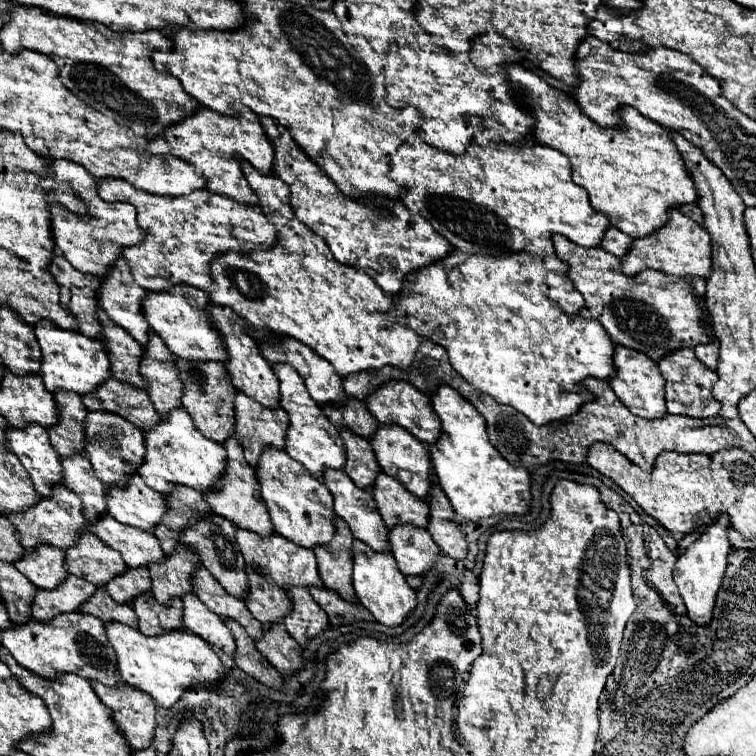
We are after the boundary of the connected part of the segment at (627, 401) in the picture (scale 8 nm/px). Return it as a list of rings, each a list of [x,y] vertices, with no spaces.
[[[616,346],[614,350],[614,364],[618,366],[618,374],[610,380],[610,388],[618,396],[618,400],[634,414],[640,418],[662,418],[668,414],[666,402],[664,402],[664,378],[658,370],[658,364],[644,354],[638,354],[634,350],[626,350],[622,346]]]

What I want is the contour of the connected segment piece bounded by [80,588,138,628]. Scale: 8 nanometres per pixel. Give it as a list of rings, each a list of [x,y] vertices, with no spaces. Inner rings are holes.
[[[98,588],[94,598],[90,598],[80,612],[94,614],[102,622],[124,622],[126,626],[138,628],[138,616],[134,614],[134,610],[130,606],[118,606],[118,602],[114,602],[110,594],[106,594],[106,588]]]

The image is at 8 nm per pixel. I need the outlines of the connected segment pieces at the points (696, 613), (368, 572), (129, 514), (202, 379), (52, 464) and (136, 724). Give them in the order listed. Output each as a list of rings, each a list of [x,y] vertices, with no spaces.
[[[722,516],[714,524],[706,526],[706,532],[682,556],[678,556],[674,568],[674,582],[684,598],[688,618],[698,626],[708,626],[712,622],[716,594],[722,586],[722,578],[726,572],[726,558],[730,554],[730,542],[726,534],[728,534],[728,522],[726,516]]]
[[[354,540],[354,590],[358,602],[384,626],[400,626],[416,608],[416,592],[400,574],[392,554],[380,554]]]
[[[138,474],[128,478],[126,488],[108,486],[108,514],[122,524],[152,532],[166,514],[166,498],[150,490]]]
[[[180,358],[176,360],[176,368],[184,384],[182,404],[194,418],[194,424],[206,438],[224,444],[228,438],[234,436],[234,398],[236,398],[234,394],[236,388],[230,384],[226,368],[220,362],[182,362]]]
[[[38,424],[26,426],[24,430],[8,428],[8,442],[28,470],[38,494],[52,498],[52,488],[62,484],[62,464],[58,452],[50,446],[46,430]]]
[[[90,682],[98,698],[112,710],[118,726],[134,750],[146,750],[156,732],[156,708],[158,704],[146,692],[140,692],[128,684],[102,686]]]

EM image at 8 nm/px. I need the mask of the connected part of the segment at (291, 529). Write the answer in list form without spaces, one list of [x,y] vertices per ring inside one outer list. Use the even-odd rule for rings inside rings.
[[[268,448],[260,456],[256,474],[258,474],[260,486],[262,486],[262,498],[270,512],[276,534],[284,536],[286,540],[290,540],[302,548],[324,546],[332,540],[332,536],[336,532],[336,524],[334,524],[336,514],[334,514],[334,506],[332,506],[332,494],[300,462],[292,460],[282,450]]]

